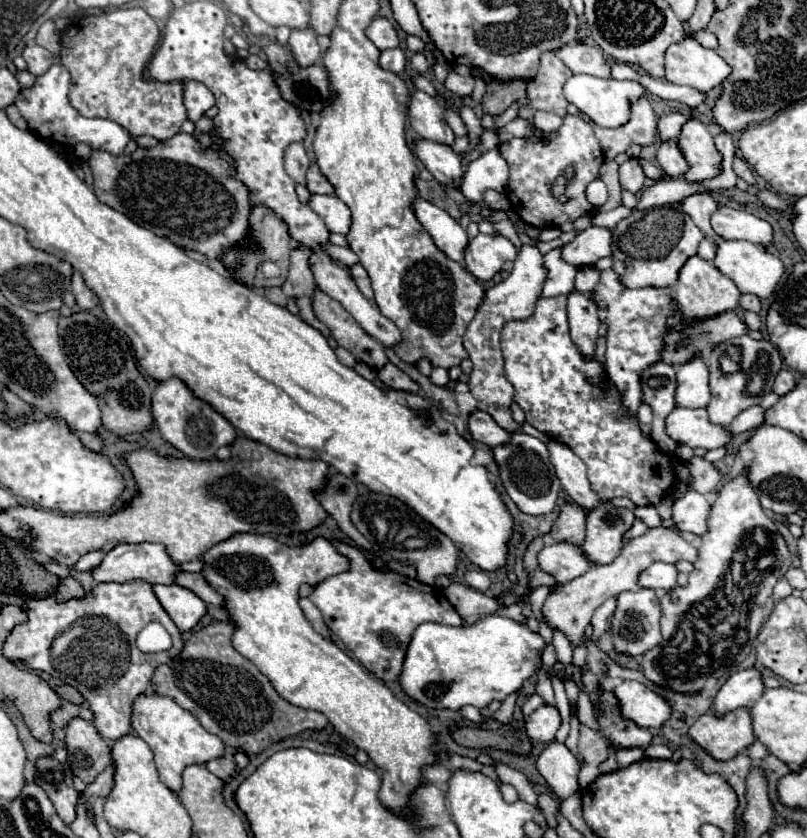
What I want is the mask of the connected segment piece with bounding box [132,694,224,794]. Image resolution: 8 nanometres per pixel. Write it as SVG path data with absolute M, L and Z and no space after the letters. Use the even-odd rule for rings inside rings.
M142 694L134 704L132 728L152 748L160 780L176 794L182 790L182 770L186 766L206 764L224 754L222 740L210 734L188 710L180 708L172 698L164 698L156 694L152 696Z

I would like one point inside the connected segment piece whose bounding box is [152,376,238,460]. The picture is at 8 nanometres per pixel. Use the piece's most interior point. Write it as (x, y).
(190, 424)

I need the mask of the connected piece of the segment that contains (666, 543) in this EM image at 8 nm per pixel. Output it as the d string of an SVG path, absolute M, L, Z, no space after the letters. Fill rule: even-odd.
M650 528L646 534L632 538L624 544L620 556L606 564L606 566L598 566L592 564L590 570L586 574L582 574L582 578L576 578L564 586L560 586L556 592L548 594L542 614L544 620L552 626L552 628L560 628L568 640L572 642L572 646L578 646L586 626L592 620L594 610L604 604L610 596L618 596L620 592L626 590L638 590L638 576L642 574L642 570L646 570L652 562L668 562L668 564L676 564L678 560L688 560L688 562L696 562L698 560L698 550L686 542L674 528Z

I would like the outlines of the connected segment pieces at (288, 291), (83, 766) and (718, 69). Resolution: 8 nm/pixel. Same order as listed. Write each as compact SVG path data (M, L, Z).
M296 246L290 252L290 270L286 276L286 282L282 284L282 292L286 296L296 296L298 308L300 308L300 318L320 330L324 336L330 336L330 330L314 316L312 312L312 294L316 290L316 280L310 270L310 248Z
M74 718L66 728L66 750L68 762L76 776L84 778L86 784L110 764L110 742L106 742L92 722Z
M686 38L666 52L666 80L708 92L730 76L730 64L716 52Z

